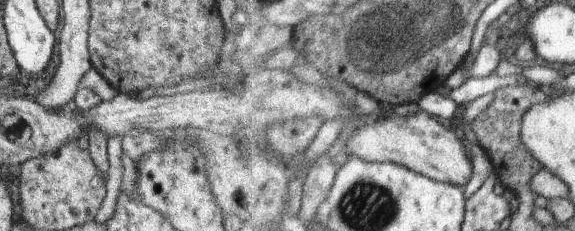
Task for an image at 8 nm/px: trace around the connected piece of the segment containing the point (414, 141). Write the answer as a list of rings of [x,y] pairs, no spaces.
[[[423,109],[409,117],[393,114],[389,119],[357,127],[349,136],[341,157],[344,154],[357,154],[369,162],[395,162],[422,172],[431,179],[455,184],[463,189],[474,174],[472,156],[467,155],[463,140],[459,139],[455,131],[444,127],[440,119]]]

